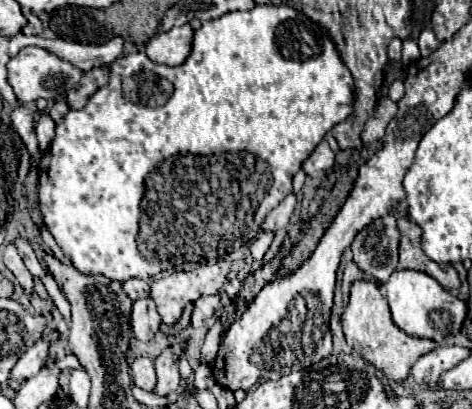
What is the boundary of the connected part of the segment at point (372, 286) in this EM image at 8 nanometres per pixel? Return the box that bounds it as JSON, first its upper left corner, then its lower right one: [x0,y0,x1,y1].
[341,278,439,382]

